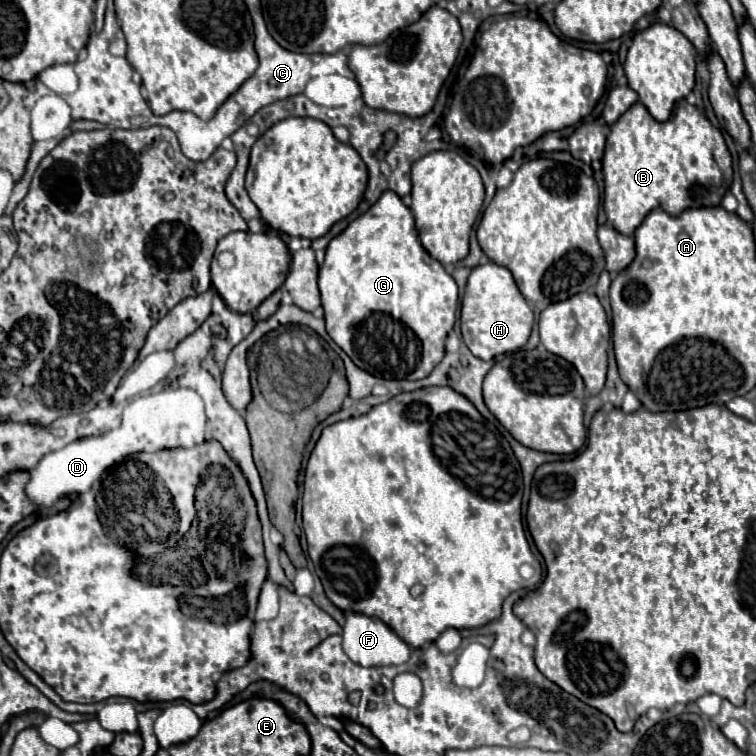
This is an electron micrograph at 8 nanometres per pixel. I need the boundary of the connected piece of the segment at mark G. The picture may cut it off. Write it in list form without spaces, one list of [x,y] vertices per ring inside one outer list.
[[[385,191],[379,197],[379,201],[375,205],[371,205],[369,211],[365,211],[361,217],[357,217],[341,235],[337,235],[329,243],[325,261],[319,267],[319,291],[321,291],[321,305],[323,305],[325,326],[329,337],[349,355],[349,359],[359,369],[363,369],[363,371],[367,371],[367,373],[371,373],[375,377],[381,377],[381,379],[409,379],[409,381],[417,381],[417,379],[425,379],[435,369],[435,365],[439,365],[441,359],[445,357],[445,339],[447,339],[447,333],[455,325],[455,313],[457,313],[457,301],[459,301],[457,283],[443,269],[443,265],[437,259],[433,259],[423,249],[423,245],[419,243],[419,237],[417,237],[413,213],[409,211],[409,207],[405,207],[405,203],[399,199],[397,193]]]

